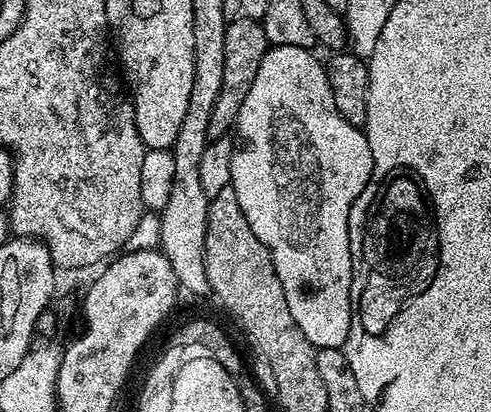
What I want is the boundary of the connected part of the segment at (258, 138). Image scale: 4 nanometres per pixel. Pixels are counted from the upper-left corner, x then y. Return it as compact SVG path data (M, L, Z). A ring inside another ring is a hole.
M295 46L267 49L264 60L260 60L260 72L256 72L256 80L252 80L252 88L248 96L244 96L244 104L240 104L236 134L242 137L243 146L239 145L232 156L229 186L236 192L236 201L244 208L256 240L260 240L272 256L280 284L284 284L292 320L300 324L300 332L308 336L315 348L323 350L340 348L348 336L350 289L355 270L348 216L374 174L374 161L365 133L336 112L326 67L323 59L314 53L313 49Z

